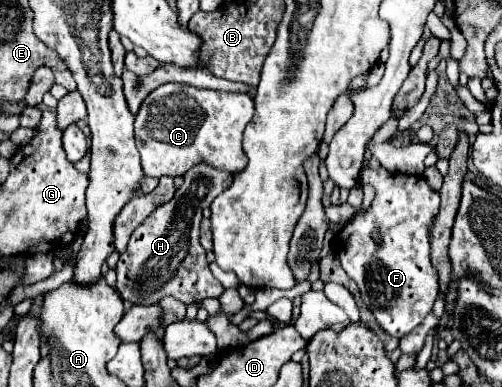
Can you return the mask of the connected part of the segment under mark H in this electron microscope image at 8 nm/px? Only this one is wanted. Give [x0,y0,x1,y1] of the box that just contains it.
[116,163,232,305]

